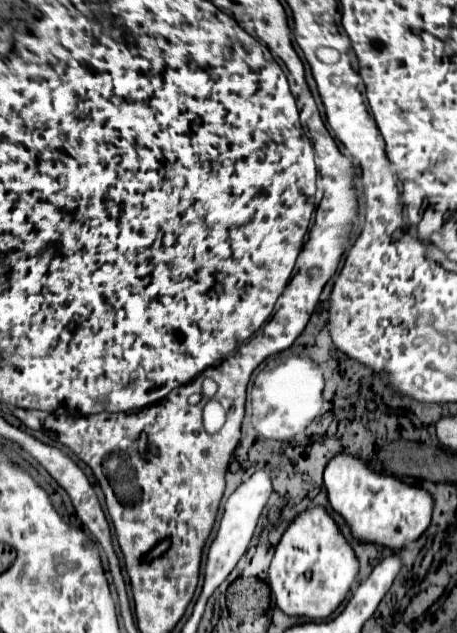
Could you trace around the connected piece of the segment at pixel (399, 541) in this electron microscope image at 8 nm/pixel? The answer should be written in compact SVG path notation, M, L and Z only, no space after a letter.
M337 453L325 467L323 473L323 481L327 487L327 497L331 507L343 515L343 519L347 521L347 525L351 527L351 533L361 539L361 541L371 541L371 543L379 543L391 549L403 549L409 541L415 541L431 523L431 511L433 511L433 497L431 493L427 493L421 487L415 485L407 485L403 481L399 481L393 475L383 475L379 471L373 471L367 461L363 461L361 457L355 455L347 455L347 453Z

